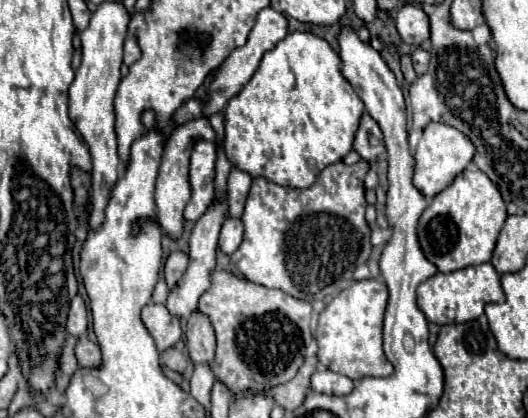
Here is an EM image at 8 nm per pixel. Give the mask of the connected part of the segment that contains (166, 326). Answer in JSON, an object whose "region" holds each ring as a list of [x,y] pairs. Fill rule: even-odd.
{"region":[[[146,304],[142,314],[150,336],[156,342],[158,352],[172,348],[182,338],[180,318],[176,318],[174,314],[168,314],[168,308],[164,304]]]}

